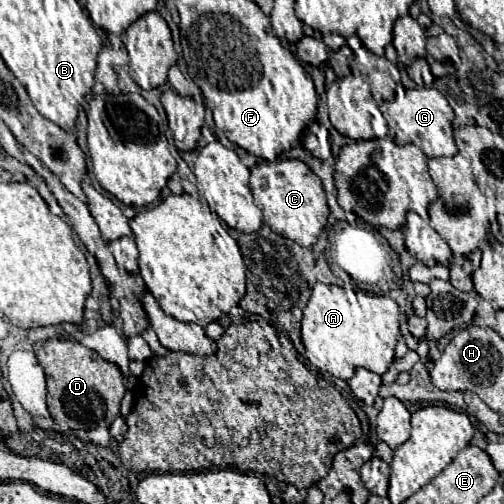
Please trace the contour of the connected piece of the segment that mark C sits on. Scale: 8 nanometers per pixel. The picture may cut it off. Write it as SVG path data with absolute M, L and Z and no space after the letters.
M283 159L280 162L262 161L251 169L249 186L253 202L263 212L263 222L269 228L273 228L273 232L301 246L311 246L317 242L329 218L327 192L319 176L305 162L297 159Z

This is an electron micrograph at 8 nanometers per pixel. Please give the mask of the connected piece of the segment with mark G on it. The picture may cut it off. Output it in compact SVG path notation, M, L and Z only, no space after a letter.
M402 84L396 88L396 97L380 106L388 124L388 134L398 145L417 144L429 158L437 156L455 156L457 146L453 142L453 110L447 104L445 96L435 88L417 86L406 89Z

